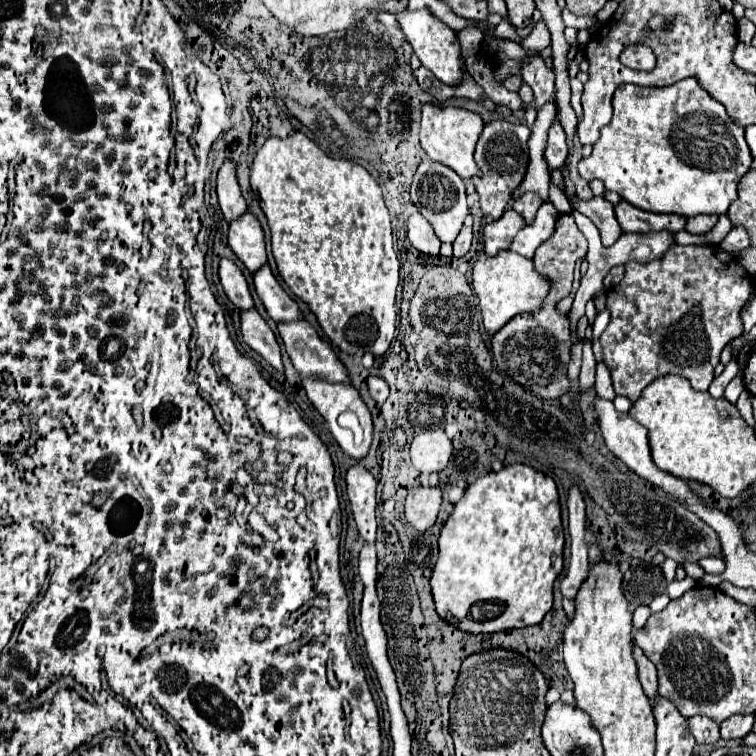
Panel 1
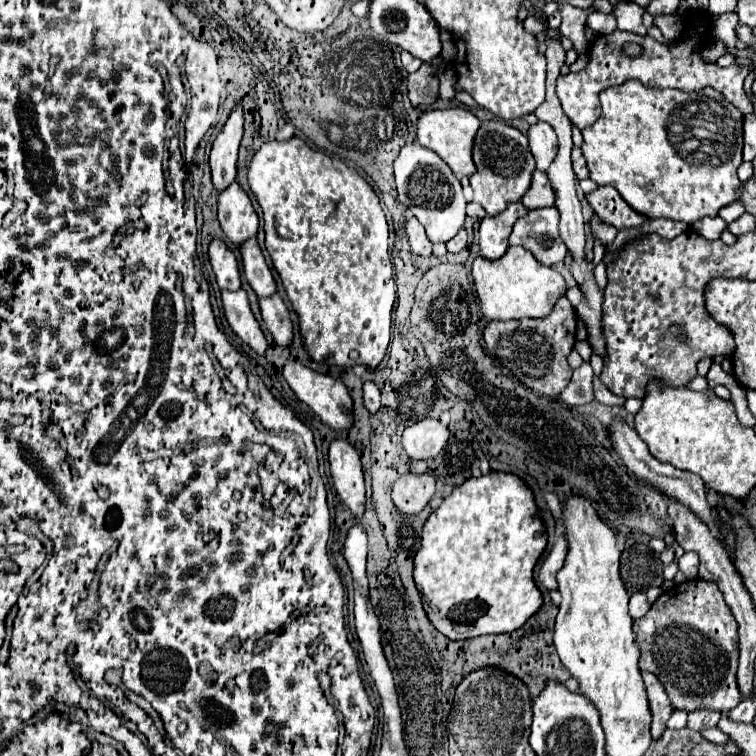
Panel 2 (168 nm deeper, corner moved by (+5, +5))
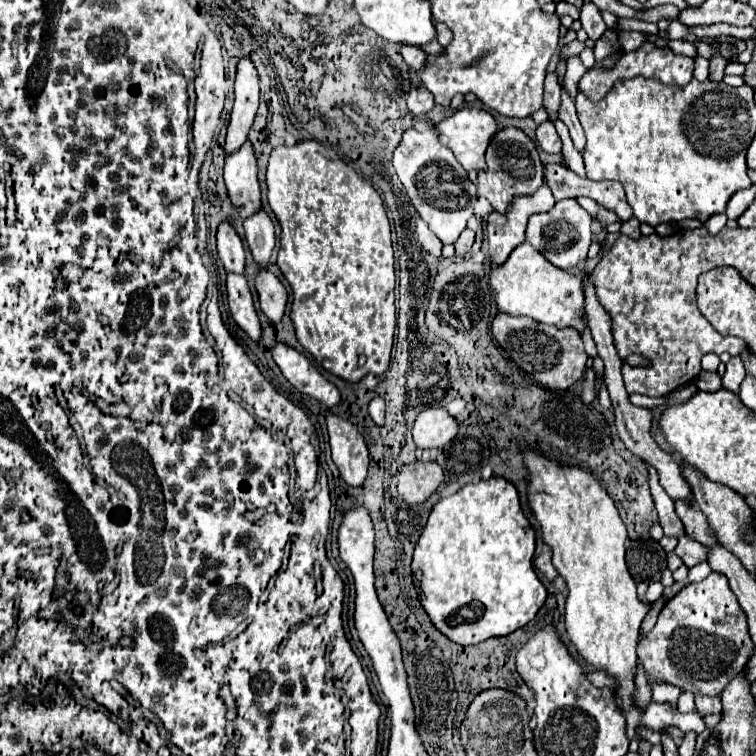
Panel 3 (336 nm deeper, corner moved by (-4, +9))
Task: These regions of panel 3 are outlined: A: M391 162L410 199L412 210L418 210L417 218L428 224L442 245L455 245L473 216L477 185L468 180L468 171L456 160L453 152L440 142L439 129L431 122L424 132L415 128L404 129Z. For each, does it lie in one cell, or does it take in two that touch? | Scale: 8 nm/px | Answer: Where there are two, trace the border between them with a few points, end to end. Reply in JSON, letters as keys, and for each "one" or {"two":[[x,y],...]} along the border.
{"A":"one"}

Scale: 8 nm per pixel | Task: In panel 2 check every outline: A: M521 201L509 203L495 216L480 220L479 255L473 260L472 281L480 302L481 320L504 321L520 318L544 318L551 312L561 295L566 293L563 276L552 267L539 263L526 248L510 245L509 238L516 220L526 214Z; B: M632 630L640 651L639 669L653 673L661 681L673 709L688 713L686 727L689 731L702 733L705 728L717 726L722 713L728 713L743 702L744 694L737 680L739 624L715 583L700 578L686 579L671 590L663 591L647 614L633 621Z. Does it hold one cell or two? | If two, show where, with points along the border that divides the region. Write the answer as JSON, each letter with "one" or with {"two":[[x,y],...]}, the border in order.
{"A":{"two":[[510,245],[495,259],[489,259],[479,254]]},"B":{"two":[[688,713],[694,709],[701,708],[721,713]]}}

